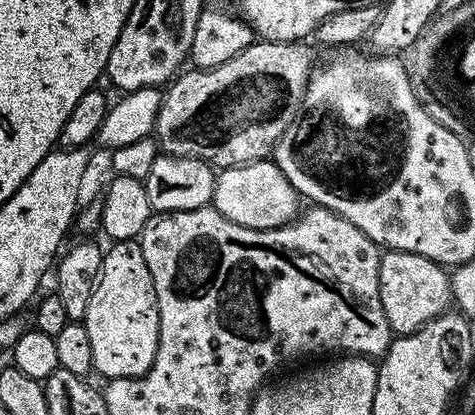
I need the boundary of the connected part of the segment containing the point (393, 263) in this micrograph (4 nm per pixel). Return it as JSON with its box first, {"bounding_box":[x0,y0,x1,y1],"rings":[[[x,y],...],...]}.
{"bounding_box":[380,251,452,336],"rings":[[[386,251],[380,261],[380,302],[384,304],[384,317],[388,317],[388,325],[395,336],[409,335],[417,331],[426,320],[434,318],[435,315],[447,314],[449,307],[446,306],[451,306],[452,292],[447,268],[416,253]]]}

